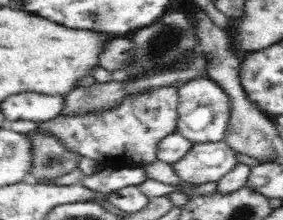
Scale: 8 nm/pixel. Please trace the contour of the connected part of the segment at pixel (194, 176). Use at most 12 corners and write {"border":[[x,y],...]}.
{"border":[[223,140],[195,143],[176,174],[190,184],[218,182],[238,163]]}

